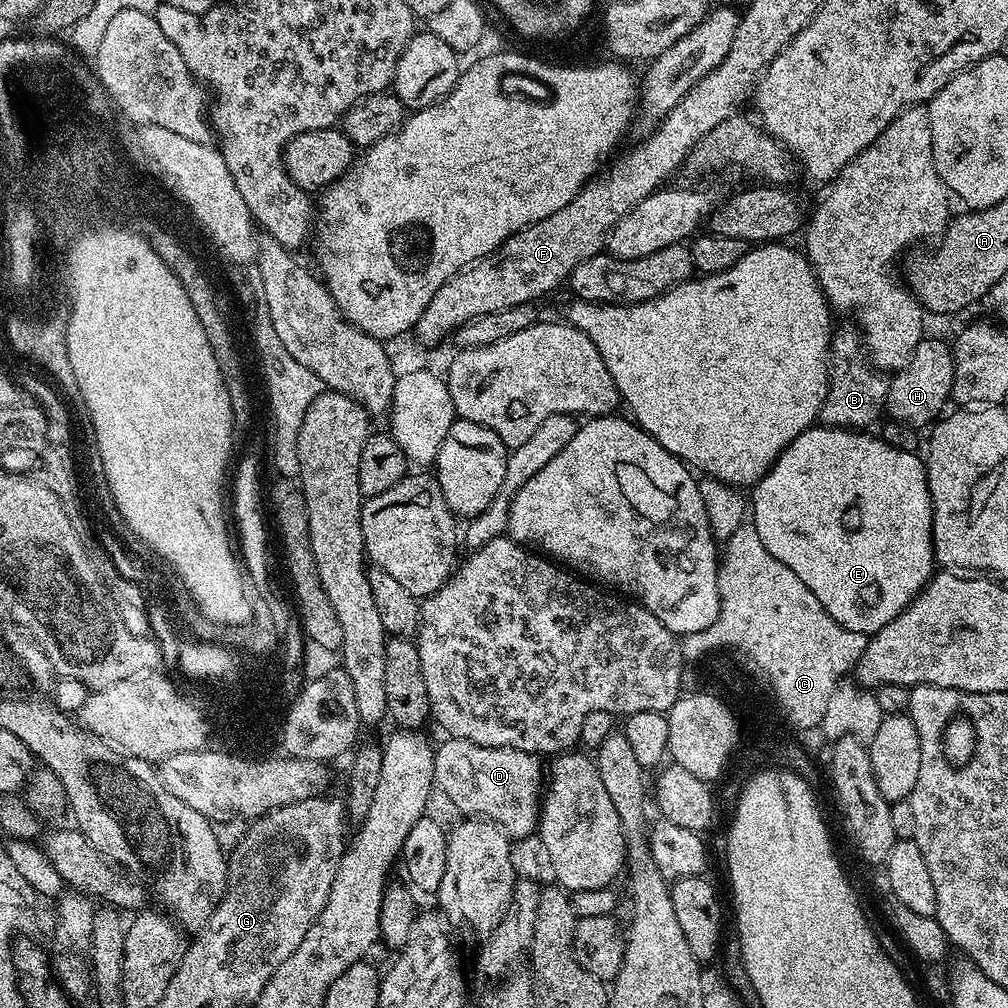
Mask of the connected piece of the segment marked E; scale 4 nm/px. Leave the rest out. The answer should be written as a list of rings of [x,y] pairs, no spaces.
[[[813,426],[807,432],[793,442],[789,448],[781,452],[770,471],[760,479],[760,483],[755,485],[756,492],[756,520],[754,527],[758,538],[810,590],[814,590],[814,598],[822,602],[824,609],[833,617],[836,623],[842,625],[851,632],[863,632],[865,634],[875,634],[884,627],[885,624],[895,620],[923,590],[925,584],[934,575],[934,553],[932,551],[932,495],[928,489],[928,473],[923,459],[919,460],[916,452],[903,452],[894,450],[883,438],[871,440],[868,434],[860,430],[849,430],[846,428],[829,428],[827,426]]]

